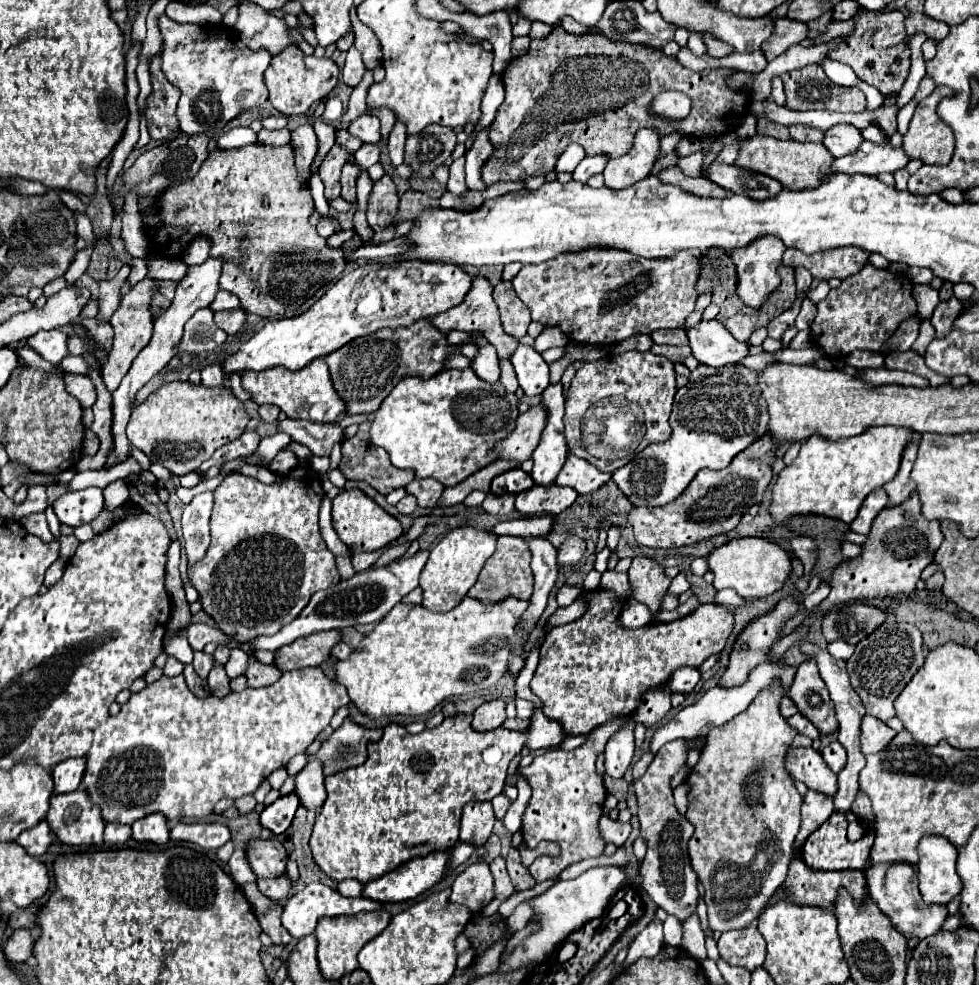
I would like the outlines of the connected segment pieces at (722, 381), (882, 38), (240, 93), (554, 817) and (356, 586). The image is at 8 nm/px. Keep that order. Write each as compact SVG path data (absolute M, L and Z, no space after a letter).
M700 364L688 378L688 384L678 388L674 398L674 408L670 414L670 426L672 436L670 440L662 444L654 444L638 452L626 466L618 468L612 474L612 480L618 484L618 488L626 494L626 498L632 502L632 506L662 506L678 498L684 488L692 482L698 470L710 468L710 470L722 470L726 468L732 458L742 452L754 438L760 438L768 430L768 410L766 402L762 398L762 392L756 386L756 372L748 370L738 364L710 368Z
M890 12L884 16L866 16L862 14L856 22L856 30L848 36L848 42L828 52L828 58L848 64L860 80L876 86L882 94L900 90L910 68L910 50L908 44L902 42L906 36L904 30L904 14L902 12Z
M166 14L160 16L158 26L164 38L162 72L182 92L176 116L184 134L220 132L226 122L268 100L264 70L270 64L270 52L246 48L234 30L224 26L202 28L196 24L178 24Z
M616 716L592 730L586 736L586 742L570 752L564 750L548 750L534 758L534 762L526 768L518 768L532 786L532 798L522 818L524 844L535 849L540 840L558 842L560 853L556 857L546 858L540 855L529 867L529 872L537 883L558 877L559 874L574 862L584 858L596 858L604 852L604 842L598 834L598 820L602 816L602 804L606 798L606 788L602 776L596 774L594 764L598 754L604 752L606 742L616 734L630 716Z
M420 550L416 556L392 562L384 568L378 570L364 570L356 572L350 580L340 580L336 586L316 592L308 606L290 622L286 624L278 634L274 636L259 636L248 640L248 644L254 647L254 650L278 650L286 644L292 644L300 636L308 636L312 632L322 632L322 630L342 630L348 626L358 626L358 624L372 624L382 620L396 602L402 600L408 592L418 588L418 576L420 570L424 568L424 562L428 558L428 550Z

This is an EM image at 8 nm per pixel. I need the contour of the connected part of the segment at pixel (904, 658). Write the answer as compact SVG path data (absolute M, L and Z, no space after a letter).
M884 622L866 636L862 642L856 644L856 652L850 660L846 660L846 672L850 676L850 684L856 694L862 698L866 714L880 718L882 722L896 716L892 702L902 692L902 688L910 682L914 672L922 666L924 652L922 652L922 634L912 624L898 624L898 622Z

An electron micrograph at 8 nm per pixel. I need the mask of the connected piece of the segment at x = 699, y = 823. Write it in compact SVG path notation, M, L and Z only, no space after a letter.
M774 680L770 682L770 686L758 692L752 704L742 714L738 714L738 718L732 718L730 722L710 730L710 734L706 736L706 744L700 752L700 760L686 778L686 818L696 828L688 844L690 862L694 872L698 874L698 880L704 884L704 900L708 904L710 928L718 932L742 930L752 920L760 918L768 900L784 884L788 866L794 858L794 840L800 830L802 796L796 790L794 778L786 770L784 762L798 732L780 714L782 698L782 684Z

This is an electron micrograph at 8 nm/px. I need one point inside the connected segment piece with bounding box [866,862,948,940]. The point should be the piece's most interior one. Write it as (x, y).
(894, 887)

